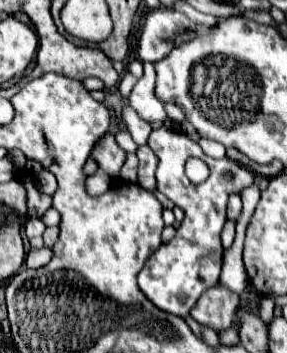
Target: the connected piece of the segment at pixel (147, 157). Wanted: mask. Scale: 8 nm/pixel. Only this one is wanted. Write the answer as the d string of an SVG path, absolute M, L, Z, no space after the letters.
M139 147L137 153L139 157L139 179L137 183L143 187L143 189L149 189L149 191L155 191L155 169L157 169L157 155L147 147Z

